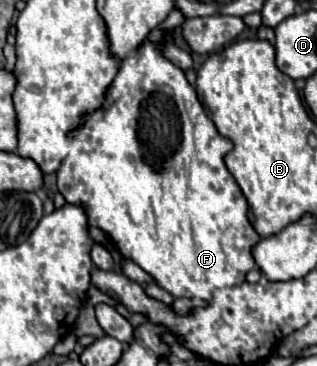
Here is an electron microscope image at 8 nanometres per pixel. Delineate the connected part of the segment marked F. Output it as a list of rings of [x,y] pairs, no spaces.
[[[165,31],[163,39],[145,41],[137,51],[133,51],[131,55],[127,55],[119,63],[117,77],[113,79],[113,83],[105,91],[103,105],[99,109],[95,109],[93,113],[89,113],[81,127],[75,127],[75,129],[69,131],[71,147],[69,147],[67,159],[63,161],[63,167],[57,171],[57,189],[65,197],[67,203],[81,205],[81,209],[85,209],[89,227],[99,227],[101,231],[105,231],[111,237],[111,241],[115,243],[115,247],[119,249],[121,257],[135,261],[143,271],[147,271],[157,281],[159,287],[167,289],[175,297],[189,297],[189,299],[209,301],[215,291],[219,291],[223,287],[233,287],[233,285],[239,285],[239,283],[245,281],[247,271],[251,271],[255,267],[253,245],[257,245],[257,241],[261,241],[261,237],[251,227],[251,223],[247,219],[247,199],[245,199],[245,195],[241,193],[239,185],[235,183],[233,175],[227,171],[227,167],[223,163],[225,153],[229,153],[233,149],[233,143],[215,129],[213,121],[207,117],[201,101],[197,99],[195,89],[189,85],[185,73],[179,67],[175,67],[163,55],[163,45],[165,45],[165,41],[171,41],[171,39],[173,39],[173,33]]]

